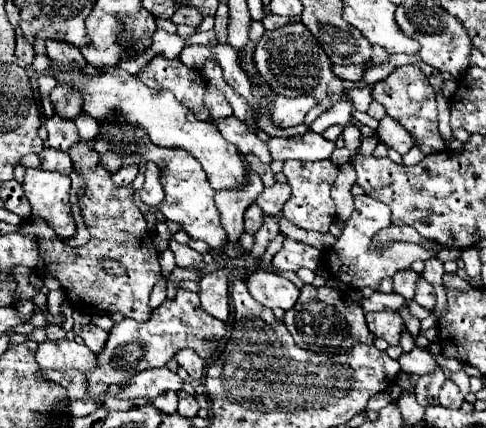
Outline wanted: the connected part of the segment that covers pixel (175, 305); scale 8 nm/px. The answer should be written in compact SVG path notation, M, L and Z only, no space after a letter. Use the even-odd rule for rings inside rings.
M178 289L176 297L172 301L166 299L152 313L148 321L140 323L134 319L124 319L112 327L106 347L98 353L98 367L86 373L88 377L86 395L106 395L106 389L112 383L128 383L140 371L152 367L164 367L176 355L176 351L184 347L194 349L204 361L208 361L218 349L224 331L226 325L214 319L212 315L208 315L200 307L200 299L196 293L188 289Z

